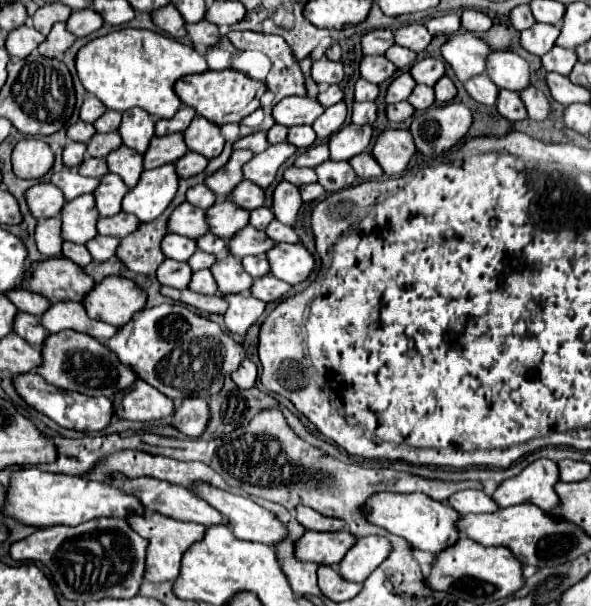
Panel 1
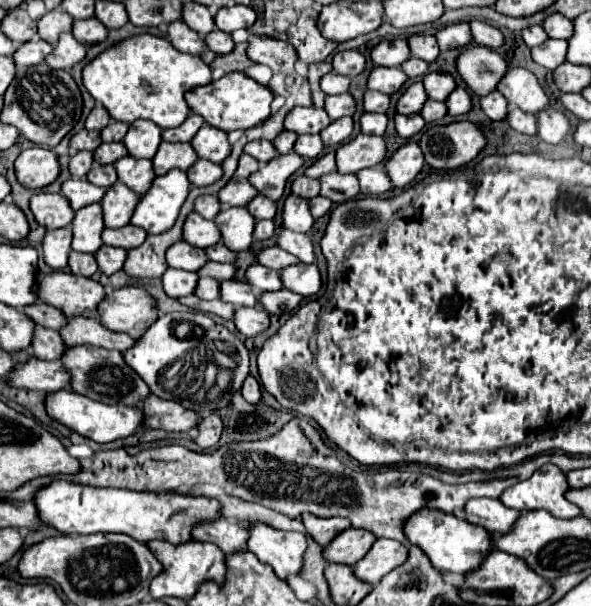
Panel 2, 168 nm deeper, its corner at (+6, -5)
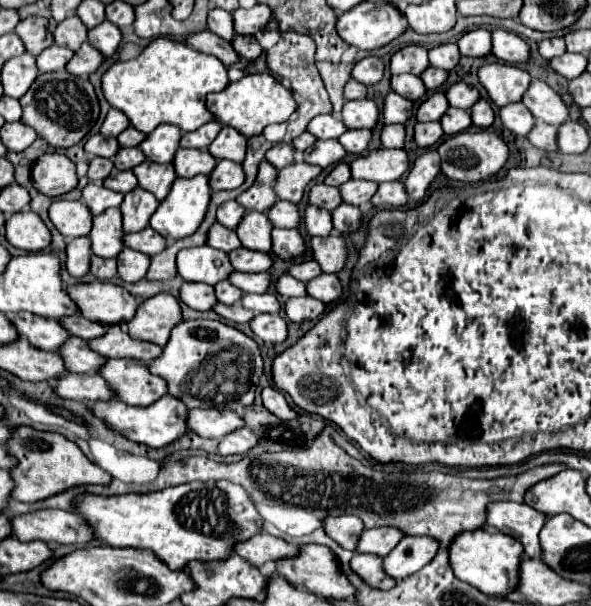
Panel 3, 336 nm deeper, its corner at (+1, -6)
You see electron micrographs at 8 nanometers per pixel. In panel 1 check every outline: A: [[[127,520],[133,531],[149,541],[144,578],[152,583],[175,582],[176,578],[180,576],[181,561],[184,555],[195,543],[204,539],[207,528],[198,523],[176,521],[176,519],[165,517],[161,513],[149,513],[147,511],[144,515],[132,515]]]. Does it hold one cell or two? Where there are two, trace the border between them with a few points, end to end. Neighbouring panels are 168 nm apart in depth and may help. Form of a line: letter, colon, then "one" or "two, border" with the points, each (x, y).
A: one

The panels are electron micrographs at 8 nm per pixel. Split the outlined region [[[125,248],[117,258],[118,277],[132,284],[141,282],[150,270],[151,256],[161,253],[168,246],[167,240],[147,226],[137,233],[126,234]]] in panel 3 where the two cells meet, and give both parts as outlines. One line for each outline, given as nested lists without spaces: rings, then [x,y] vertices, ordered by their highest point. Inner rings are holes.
[[[147,226],[142,231],[137,231],[137,233],[126,234],[124,243],[125,247],[130,247],[134,251],[139,251],[149,256],[161,253],[168,246],[163,235],[160,235],[158,231],[154,231],[151,226]]]
[[[125,247],[117,258],[117,264],[118,277],[123,282],[138,283],[146,278],[147,271],[150,270],[151,256]]]

